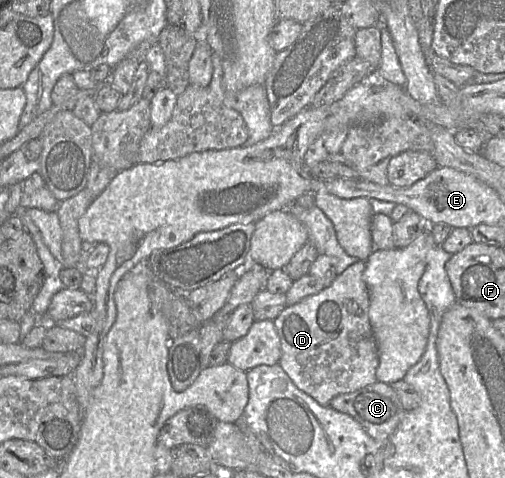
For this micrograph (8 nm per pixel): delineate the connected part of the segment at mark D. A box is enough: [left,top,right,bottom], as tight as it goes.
[273,261,379,406]

